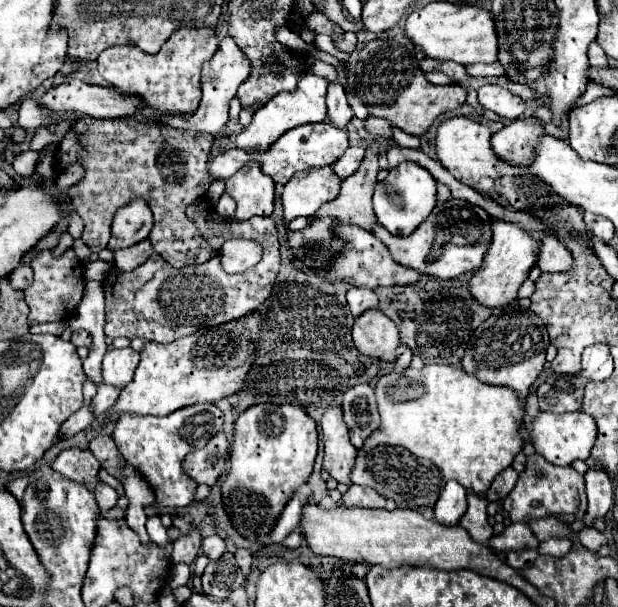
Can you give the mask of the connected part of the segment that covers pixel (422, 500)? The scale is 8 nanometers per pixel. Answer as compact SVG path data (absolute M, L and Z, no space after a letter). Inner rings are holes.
M425 364L421 370L407 368L403 372L391 372L377 380L375 396L381 426L357 450L351 484L369 486L397 506L435 506L441 486L451 478L477 494L487 492L493 478L513 462L517 452L521 452L523 438L519 436L519 422L523 420L523 408L515 392L505 386L483 384L475 376L467 376L463 368ZM415 458L429 460L431 464L417 464Z

